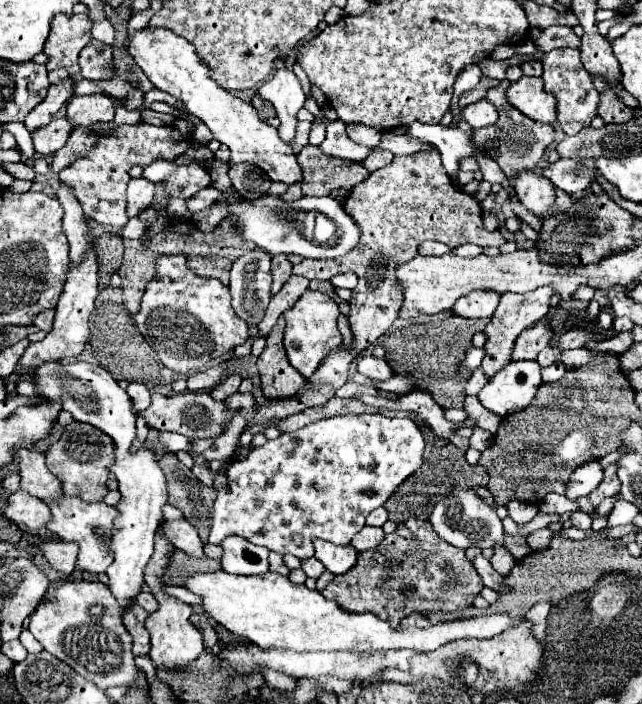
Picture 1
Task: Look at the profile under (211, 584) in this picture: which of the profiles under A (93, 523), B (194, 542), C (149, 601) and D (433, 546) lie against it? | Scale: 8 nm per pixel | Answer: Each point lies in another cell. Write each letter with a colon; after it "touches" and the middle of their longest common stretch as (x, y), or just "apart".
A: apart
B: apart
C: apart
D: touches (359, 612)

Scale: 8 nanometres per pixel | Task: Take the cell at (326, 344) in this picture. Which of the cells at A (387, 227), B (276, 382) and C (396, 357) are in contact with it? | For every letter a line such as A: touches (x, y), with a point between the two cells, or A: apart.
A: touches (321, 361)
B: touches (288, 357)
C: apart

